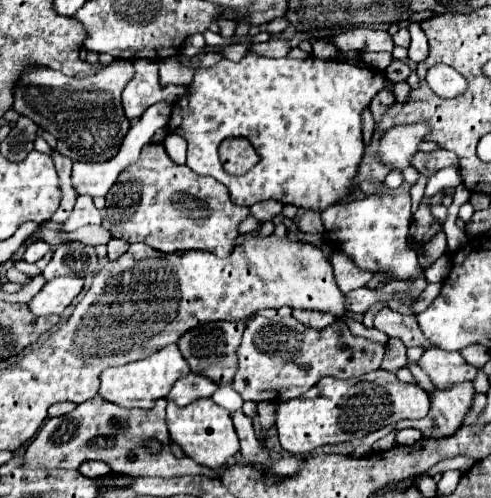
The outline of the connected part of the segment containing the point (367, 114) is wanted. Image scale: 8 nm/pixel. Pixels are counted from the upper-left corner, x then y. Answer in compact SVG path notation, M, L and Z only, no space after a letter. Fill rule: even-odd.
M370 108L364 109L362 113L362 129L363 141L365 145L369 145L371 143L374 125L375 123Z

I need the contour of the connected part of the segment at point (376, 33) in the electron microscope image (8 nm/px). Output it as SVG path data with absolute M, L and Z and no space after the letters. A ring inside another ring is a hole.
M353 27L347 31L339 31L331 35L331 43L341 51L391 51L393 39L389 31L369 29L369 27Z

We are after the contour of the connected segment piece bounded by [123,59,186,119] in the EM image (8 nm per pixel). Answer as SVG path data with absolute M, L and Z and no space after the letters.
M135 59L133 67L135 75L123 89L123 109L127 119L139 119L145 113L145 107L159 101L175 104L186 93L184 86L172 84L161 89L159 65L151 59Z

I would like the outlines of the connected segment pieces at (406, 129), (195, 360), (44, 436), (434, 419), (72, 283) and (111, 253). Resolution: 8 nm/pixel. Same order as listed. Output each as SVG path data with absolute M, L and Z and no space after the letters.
M417 121L413 125L395 125L391 127L379 141L377 161L389 171L403 173L411 167L413 157L419 153L421 143L425 143L425 135L429 133L427 121Z
M217 321L217 323L205 323L201 327L185 331L181 339L177 341L177 347L185 361L189 363L193 373L205 375L213 379L219 385L231 383L235 375L235 351L241 343L241 335L245 331L245 321Z
M95 395L87 403L79 403L67 419L47 419L39 433L33 437L31 445L25 451L25 465L29 467L59 467L59 469L77 469L83 461L97 459L111 465L111 469L119 475L161 475L161 477L175 477L175 475L209 475L215 473L209 467L195 463L193 459L177 459L171 453L171 441L165 425L165 399L157 399L151 409L121 409L99 395Z
M457 383L457 387L447 389L433 387L429 415L413 421L409 427L419 429L423 437L441 439L453 435L459 429L463 415L471 407L473 393L475 389L471 383Z
M57 277L43 285L43 289L29 301L33 315L61 315L63 309L79 295L83 279L79 277Z
M111 239L107 244L108 258L110 260L118 259L128 251L130 244L123 239Z

